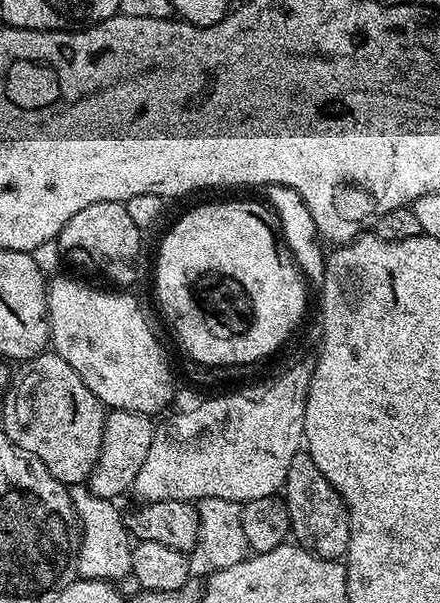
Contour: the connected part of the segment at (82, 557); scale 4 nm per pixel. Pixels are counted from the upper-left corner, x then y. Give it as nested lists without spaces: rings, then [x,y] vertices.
[[[86,483],[70,484],[68,490],[82,523],[80,550],[76,554],[78,579],[119,582],[117,580],[125,576],[127,578],[133,568],[133,542],[124,517],[121,518],[116,508],[118,505],[114,501],[99,498]]]

